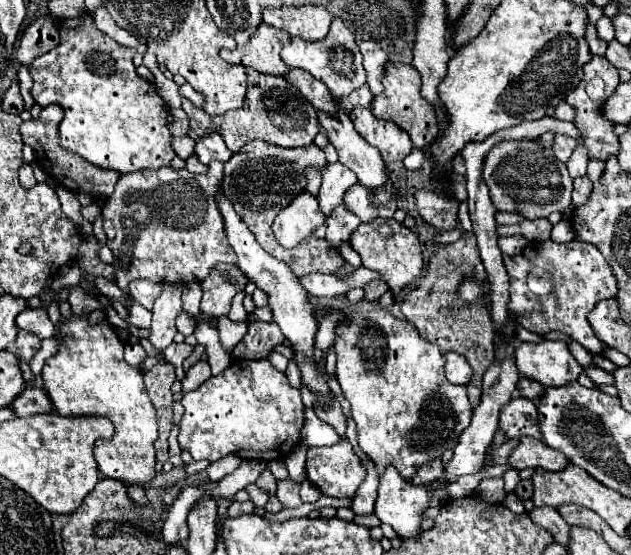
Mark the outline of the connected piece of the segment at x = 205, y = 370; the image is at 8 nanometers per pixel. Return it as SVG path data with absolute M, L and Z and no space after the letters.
M197 361L189 371L187 371L187 375L185 375L185 379L183 379L183 391L191 391L191 389L195 389L199 383L203 383L205 379L209 379L212 376L211 368L207 361Z

